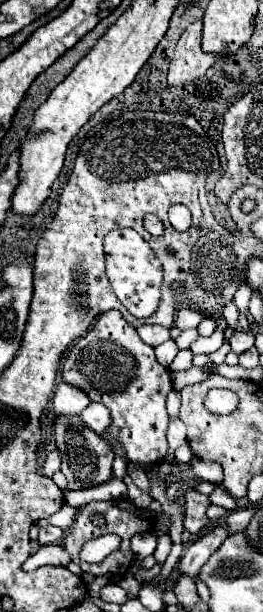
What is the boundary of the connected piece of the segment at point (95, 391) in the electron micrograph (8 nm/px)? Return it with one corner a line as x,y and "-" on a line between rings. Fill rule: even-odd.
118,310
100,314
94,328
72,344
62,366
62,380
80,388
92,402
102,402
108,408
112,426
102,438
110,446
120,446
128,464
142,468
162,464
168,452
168,414
164,408
166,396
160,394
170,392
172,378
168,368
156,362
154,348
142,342

